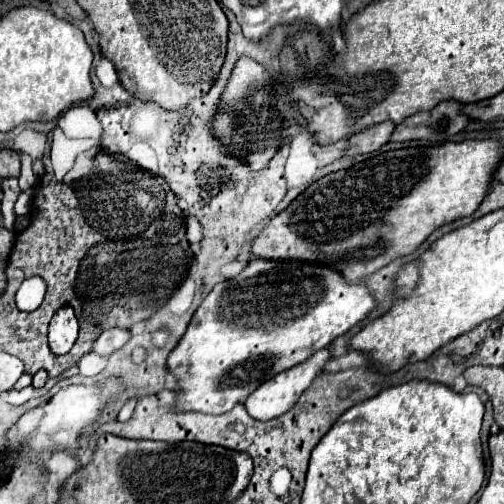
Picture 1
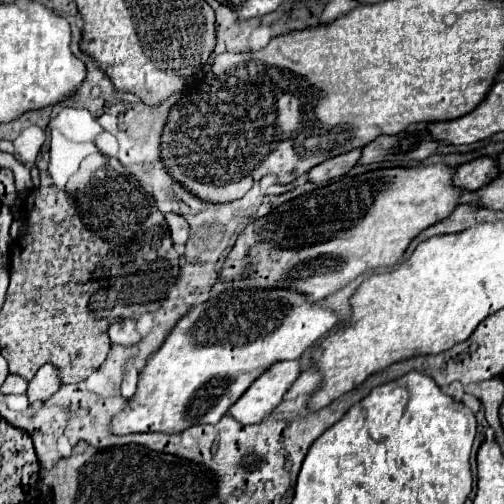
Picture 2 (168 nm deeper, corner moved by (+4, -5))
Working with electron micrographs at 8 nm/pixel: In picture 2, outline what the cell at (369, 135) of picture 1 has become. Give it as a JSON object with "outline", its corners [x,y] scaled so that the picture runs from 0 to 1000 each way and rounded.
{"outline":[[[712,298],[685,302],[685,306],[677,306],[677,310],[653,313],[653,317],[645,317],[641,325],[633,325],[633,329],[625,329],[625,333],[617,337],[617,341],[609,345],[609,357],[621,361],[621,365],[633,365],[633,361],[669,353],[669,349],[681,349],[681,345],[688,345],[688,341],[704,329],[708,310],[712,310]]]}

